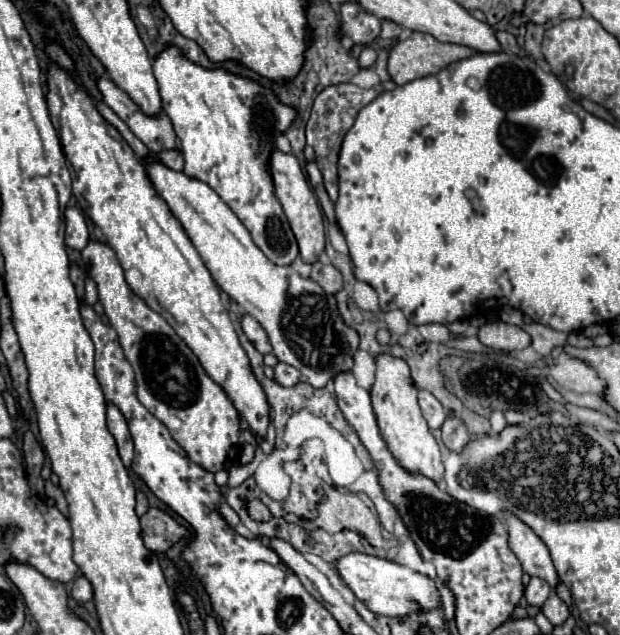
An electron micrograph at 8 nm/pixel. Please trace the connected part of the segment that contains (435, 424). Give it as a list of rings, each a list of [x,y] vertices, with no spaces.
[[[420,390],[418,392],[418,402],[420,402],[422,414],[424,414],[430,430],[440,430],[442,424],[446,422],[446,418],[448,418],[446,408],[428,390]]]

